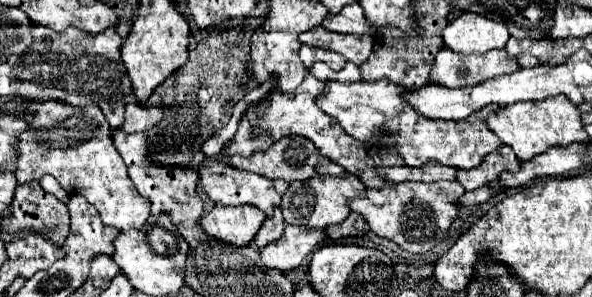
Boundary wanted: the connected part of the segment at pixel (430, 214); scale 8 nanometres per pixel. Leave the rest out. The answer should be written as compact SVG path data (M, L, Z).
M401 182L387 184L383 190L367 190L367 198L355 198L349 202L353 212L363 214L369 228L409 254L425 254L433 250L449 232L453 220L459 214L459 198L465 188L453 182Z

